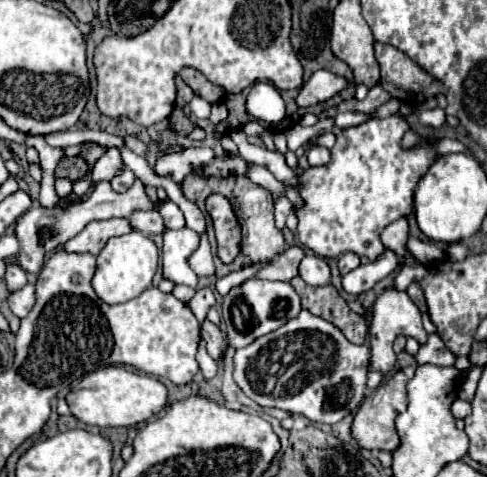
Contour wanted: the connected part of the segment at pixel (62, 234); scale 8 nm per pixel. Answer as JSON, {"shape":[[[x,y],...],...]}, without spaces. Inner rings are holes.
{"shape":[[[136,178],[134,185],[126,193],[114,193],[110,183],[98,183],[94,187],[92,195],[80,203],[68,205],[68,207],[32,207],[16,221],[16,237],[20,241],[20,265],[30,271],[38,273],[44,265],[46,253],[56,251],[60,245],[76,237],[90,221],[98,219],[112,219],[112,217],[128,217],[136,209],[158,209],[160,205],[152,205],[152,201],[144,193],[144,183]]]}

